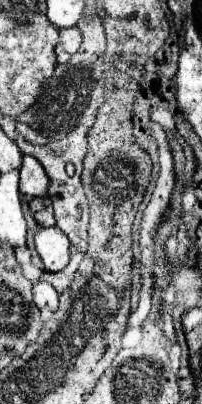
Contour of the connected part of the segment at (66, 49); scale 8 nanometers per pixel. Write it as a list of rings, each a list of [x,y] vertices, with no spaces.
[[[76,26],[60,30],[60,42],[58,42],[58,48],[56,48],[58,64],[68,62],[70,56],[80,48],[80,42],[82,42],[82,36],[80,36],[80,30]]]

